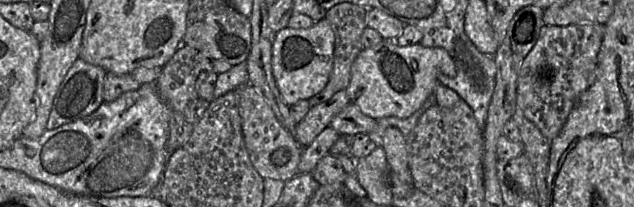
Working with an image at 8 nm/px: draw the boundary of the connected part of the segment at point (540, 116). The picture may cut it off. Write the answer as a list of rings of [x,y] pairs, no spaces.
[[[544,25],[540,36],[521,63],[517,81],[517,105],[551,141],[561,131],[579,97],[593,83],[605,25]]]

